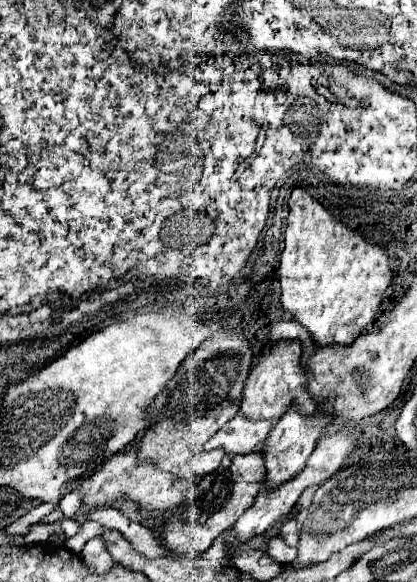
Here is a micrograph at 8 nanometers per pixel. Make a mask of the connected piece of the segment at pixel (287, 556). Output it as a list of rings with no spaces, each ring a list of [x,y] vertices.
[[[273,538],[269,542],[269,548],[267,548],[269,556],[277,562],[283,562],[283,564],[291,564],[295,558],[297,558],[297,548],[291,548],[287,546],[281,538]]]

